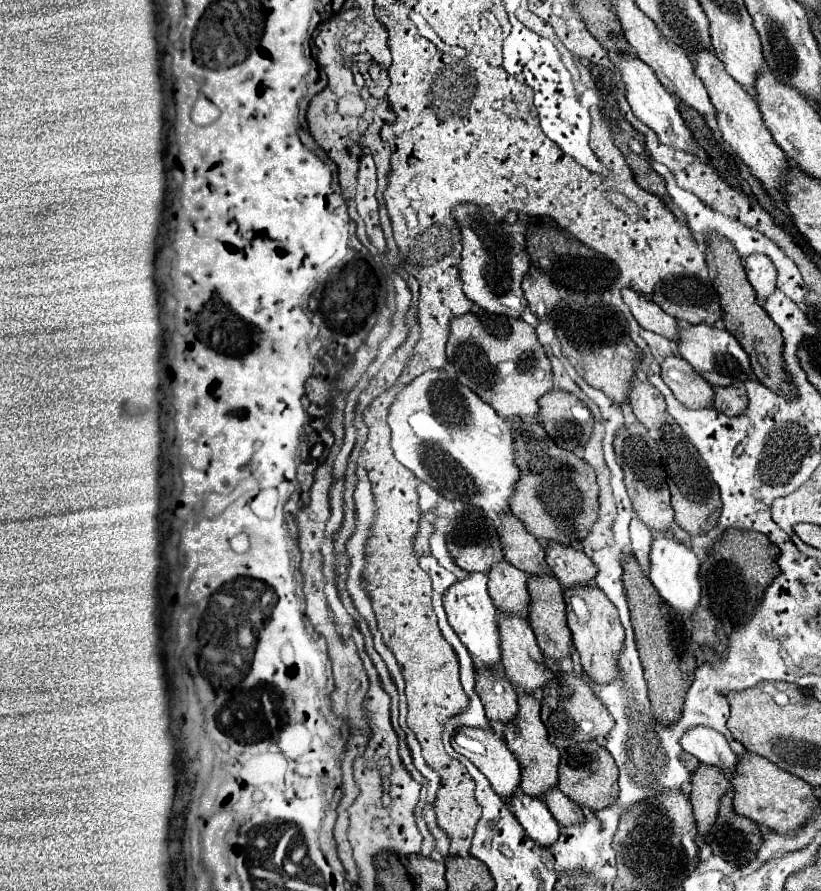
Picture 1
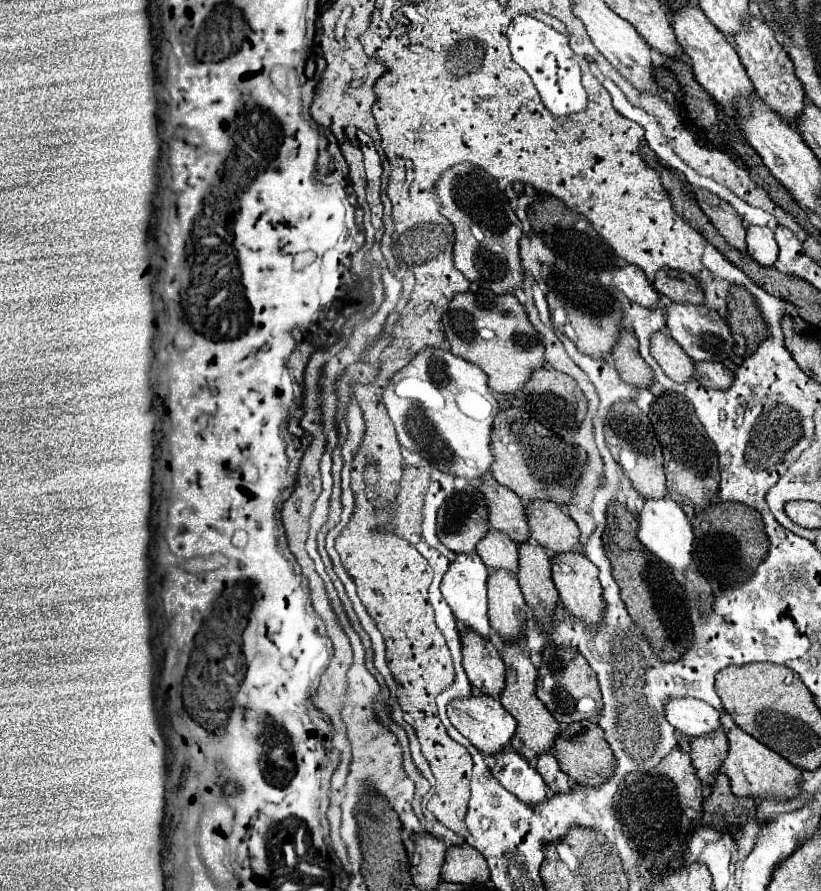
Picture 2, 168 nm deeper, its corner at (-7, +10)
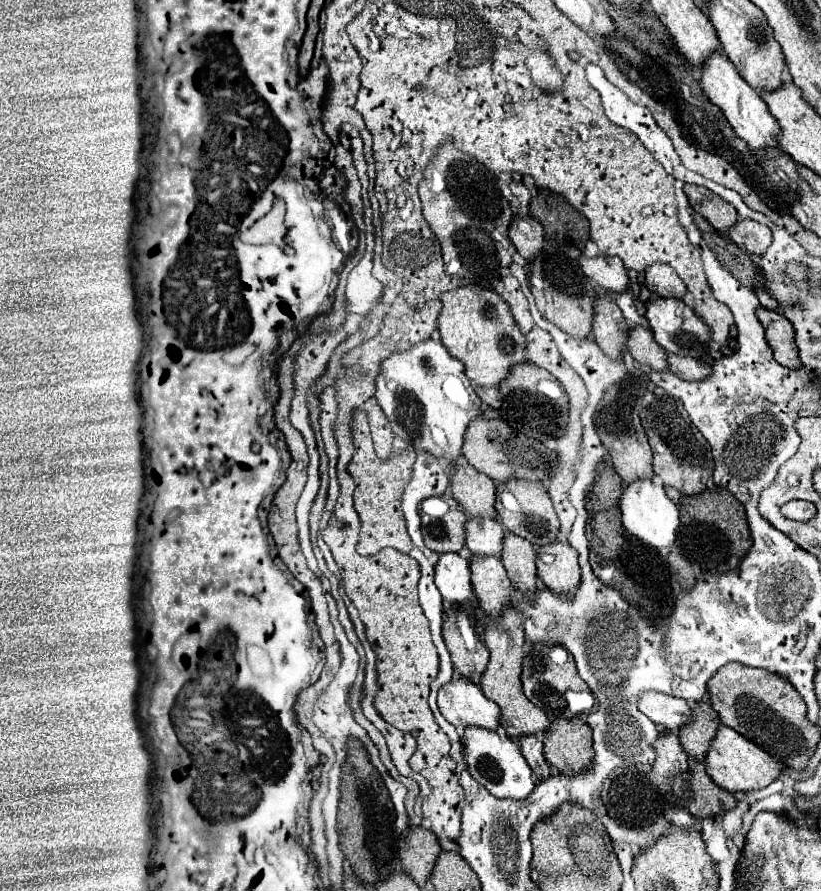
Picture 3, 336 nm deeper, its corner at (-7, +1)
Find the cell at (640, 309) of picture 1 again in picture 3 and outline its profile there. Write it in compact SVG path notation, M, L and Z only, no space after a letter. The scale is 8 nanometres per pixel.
M581 255L579 265L581 265L583 273L587 277L591 277L603 289L613 291L613 293L627 291L629 277L627 277L627 271L625 271L619 257L603 257L603 255L587 257L587 255Z

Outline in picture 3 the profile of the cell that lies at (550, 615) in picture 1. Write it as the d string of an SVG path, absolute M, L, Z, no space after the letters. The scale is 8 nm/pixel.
M507 533L503 537L501 561L507 569L511 583L523 593L527 593L527 597L533 597L537 591L535 555L537 555L535 545L527 543L523 537L517 537L513 533Z

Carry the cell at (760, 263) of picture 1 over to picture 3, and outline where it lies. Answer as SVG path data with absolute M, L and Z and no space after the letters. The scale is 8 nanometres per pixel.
M753 219L737 221L729 231L729 237L751 255L761 255L771 245L771 229Z

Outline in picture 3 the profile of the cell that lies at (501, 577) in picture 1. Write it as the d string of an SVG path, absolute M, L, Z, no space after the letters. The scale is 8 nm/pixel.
M469 517L465 523L465 543L473 555L501 555L503 525L497 519Z

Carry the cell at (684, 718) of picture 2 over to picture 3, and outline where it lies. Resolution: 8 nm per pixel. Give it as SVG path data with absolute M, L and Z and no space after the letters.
M643 691L637 697L637 707L655 725L663 725L665 729L679 729L691 721L691 709L687 701L671 697L667 693Z

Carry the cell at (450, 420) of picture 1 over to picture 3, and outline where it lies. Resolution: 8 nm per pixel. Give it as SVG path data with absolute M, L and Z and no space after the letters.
M419 341L419 345L413 345L407 351L393 353L381 363L381 373L375 381L375 397L387 415L391 429L395 435L405 439L413 447L421 447L429 451L435 457L443 457L447 461L457 461L463 457L461 447L465 439L465 429L471 419L481 415L481 399L475 395L469 379L465 377L463 363L449 355L449 351L439 341Z

